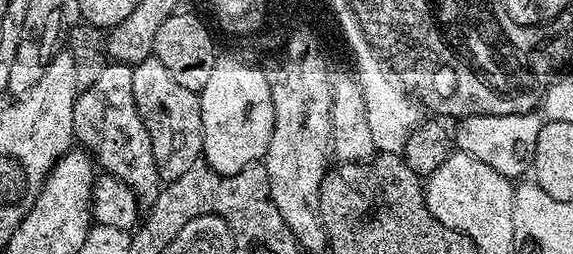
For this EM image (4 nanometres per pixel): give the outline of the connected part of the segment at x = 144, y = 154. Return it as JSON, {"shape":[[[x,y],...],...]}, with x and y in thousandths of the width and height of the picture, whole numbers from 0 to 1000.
{"shape":[[[190,244],[178,276],[178,295],[164,323],[164,339],[140,346],[129,402],[129,512],[131,563],[145,594],[162,618],[169,650],[175,646],[183,681],[213,701],[234,748],[241,795],[248,811],[264,811],[279,776],[283,713],[276,685],[276,654],[269,654],[269,591],[262,591],[262,528],[255,528],[255,496],[241,449],[241,417],[234,417],[234,291],[229,252]]]}

